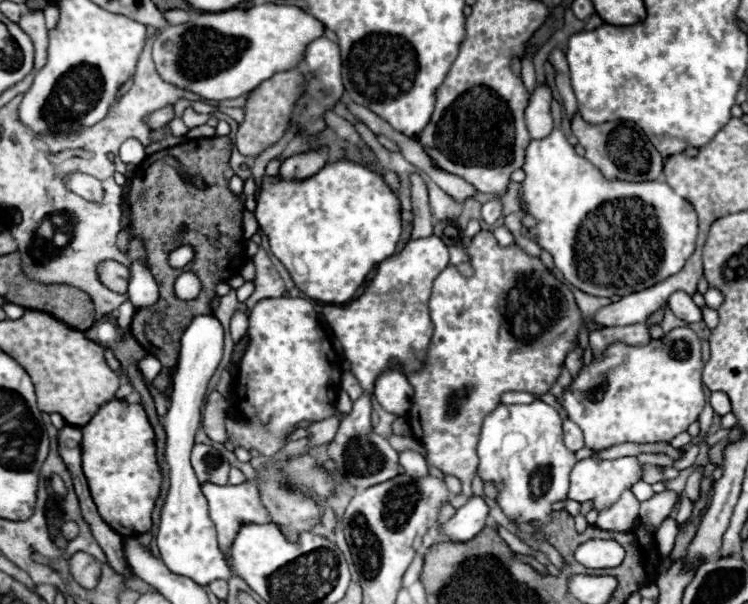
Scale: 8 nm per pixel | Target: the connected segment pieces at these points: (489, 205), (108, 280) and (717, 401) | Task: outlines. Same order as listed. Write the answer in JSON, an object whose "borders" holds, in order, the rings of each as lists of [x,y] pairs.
{"borders":[[[[490,200],[490,202],[486,202],[486,204],[482,206],[480,218],[482,218],[482,222],[486,222],[486,224],[494,224],[494,222],[500,218],[500,214],[502,214],[500,202],[498,202],[498,200]]],[[[106,260],[100,262],[100,280],[104,286],[108,286],[114,292],[126,294],[126,286],[128,286],[128,278],[130,278],[130,270],[114,260]]],[[[712,392],[710,404],[712,404],[714,412],[720,414],[720,416],[724,416],[724,414],[728,414],[728,412],[732,410],[732,408],[730,408],[730,398],[728,398],[728,394],[722,394],[722,392]]]]}

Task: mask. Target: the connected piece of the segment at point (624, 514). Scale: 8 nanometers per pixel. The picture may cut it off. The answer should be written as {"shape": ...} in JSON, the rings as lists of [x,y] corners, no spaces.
{"shape":[[[624,490],[618,502],[598,512],[596,524],[604,530],[618,530],[618,532],[632,530],[638,518],[638,508],[640,508],[640,502],[634,498],[634,494],[630,490]]]}

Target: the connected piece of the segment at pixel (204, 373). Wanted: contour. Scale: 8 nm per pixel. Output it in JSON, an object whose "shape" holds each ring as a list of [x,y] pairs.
{"shape":[[[196,316],[186,328],[180,346],[178,370],[174,376],[174,392],[170,396],[170,408],[162,420],[166,430],[166,460],[170,466],[170,490],[166,504],[162,508],[160,528],[156,544],[160,550],[162,562],[180,576],[192,578],[196,584],[210,584],[216,578],[230,580],[232,572],[218,548],[216,528],[208,516],[208,502],[200,490],[200,482],[190,464],[190,452],[194,446],[194,434],[200,426],[200,406],[206,396],[208,380],[212,378],[218,362],[222,360],[224,346],[224,328],[216,316]]]}

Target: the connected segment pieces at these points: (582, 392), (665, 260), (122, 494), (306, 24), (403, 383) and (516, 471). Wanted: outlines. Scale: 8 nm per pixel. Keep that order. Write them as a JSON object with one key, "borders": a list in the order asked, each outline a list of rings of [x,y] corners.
{"borders":[[[[690,326],[674,328],[660,340],[652,340],[646,346],[612,344],[600,362],[592,362],[580,370],[570,390],[564,392],[562,406],[566,408],[568,418],[580,426],[584,444],[590,450],[604,450],[622,442],[672,442],[672,438],[676,438],[680,432],[686,432],[688,426],[698,420],[698,414],[704,408],[704,390],[700,378],[702,368],[700,338]]],[[[555,98],[553,100],[551,113],[555,117],[556,126],[550,136],[530,142],[524,164],[526,180],[520,194],[526,210],[538,220],[538,224],[532,228],[532,234],[540,236],[544,248],[554,256],[554,262],[564,278],[586,294],[612,298],[616,294],[626,296],[638,290],[646,290],[682,270],[682,266],[694,252],[698,236],[698,216],[690,202],[678,196],[664,180],[606,180],[600,170],[594,168],[594,164],[590,164],[586,158],[578,156],[564,138],[561,129],[562,108]]],[[[112,398],[82,428],[82,466],[90,494],[102,520],[124,538],[152,528],[152,510],[162,488],[162,470],[156,460],[154,430],[140,402]]],[[[264,2],[250,10],[196,14],[188,24],[168,26],[154,40],[154,62],[166,82],[192,90],[206,100],[230,100],[250,94],[276,72],[296,68],[306,46],[320,36],[324,36],[324,24],[312,14],[298,6]]],[[[388,370],[378,376],[374,384],[374,396],[378,404],[396,416],[404,416],[410,410],[410,398],[414,388],[410,386],[408,378],[402,372]]],[[[542,400],[532,404],[500,404],[490,416],[486,416],[480,442],[478,442],[478,476],[484,482],[494,482],[500,496],[498,504],[504,514],[514,520],[520,530],[534,538],[544,538],[536,532],[534,522],[548,522],[552,502],[560,502],[568,494],[568,476],[578,462],[562,442],[562,418]]]]}

